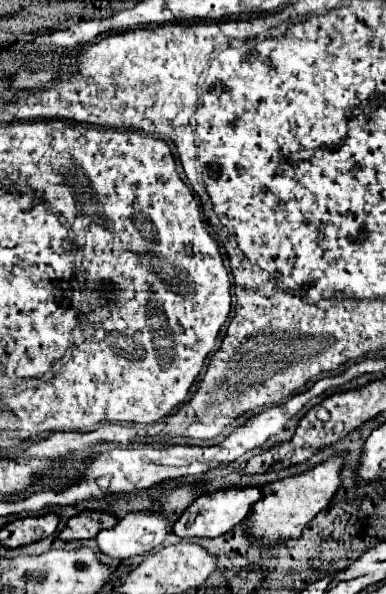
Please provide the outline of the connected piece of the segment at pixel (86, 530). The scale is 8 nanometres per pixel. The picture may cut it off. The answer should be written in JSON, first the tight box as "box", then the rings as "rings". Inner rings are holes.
{"box":[59,511,117,541],"rings":[[[81,511],[79,515],[71,517],[67,527],[59,533],[63,541],[73,539],[93,539],[99,531],[111,529],[117,523],[115,515],[109,511]]]}

